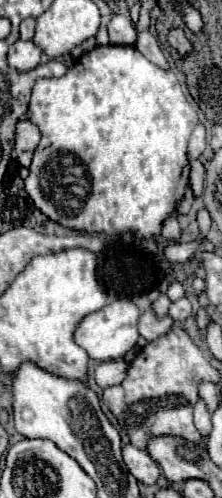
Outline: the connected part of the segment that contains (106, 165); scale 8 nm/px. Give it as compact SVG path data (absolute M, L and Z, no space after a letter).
M96 46L76 60L62 78L36 80L28 118L42 132L30 176L24 180L24 188L38 210L80 232L134 232L142 238L160 234L162 222L176 210L188 186L186 142L198 124L174 72L158 68L134 46Z

